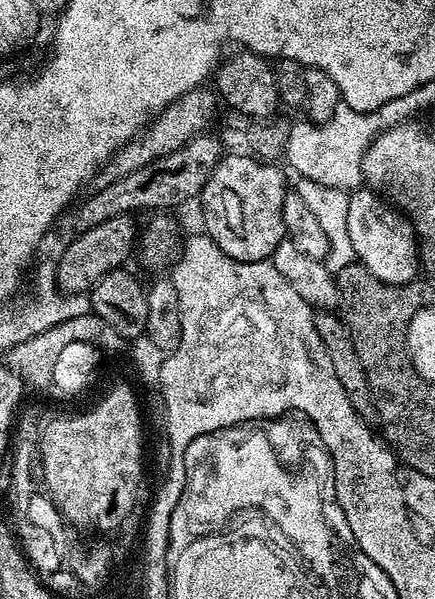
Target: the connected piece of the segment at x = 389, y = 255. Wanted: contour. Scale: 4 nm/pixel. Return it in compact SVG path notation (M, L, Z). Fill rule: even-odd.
M361 186L350 195L347 230L358 261L367 266L375 278L383 278L383 282L392 284L408 284L410 280L418 279L419 241L413 230L413 221L372 188Z

